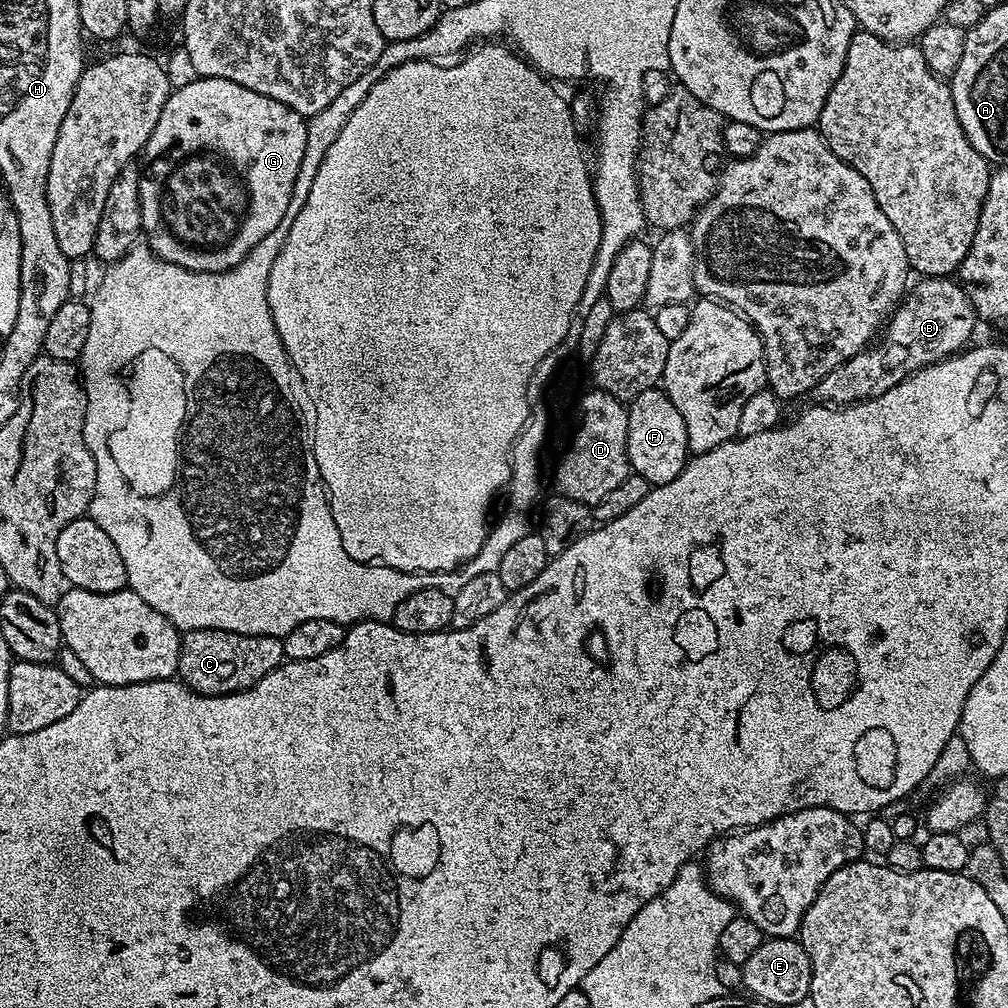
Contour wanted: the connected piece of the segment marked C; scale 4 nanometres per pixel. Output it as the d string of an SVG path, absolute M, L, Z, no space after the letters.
M199 628L184 632L180 637L180 657L178 658L178 676L182 683L200 693L201 696L229 696L231 692L244 692L254 687L266 674L285 663L284 642L278 636L251 636L238 634L230 630Z

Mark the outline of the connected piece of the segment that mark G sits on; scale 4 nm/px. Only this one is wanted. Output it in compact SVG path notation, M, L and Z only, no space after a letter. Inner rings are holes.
M192 78L189 84L169 95L158 126L154 126L147 142L149 149L176 149L169 160L156 160L143 169L140 177L143 231L160 232L165 228L180 240L180 244L169 246L167 255L186 268L222 272L241 264L249 250L282 222L306 154L307 133L305 117L274 98L266 98L266 94L246 90L246 86L222 78ZM180 148L197 148L201 156L184 160ZM220 156L228 159L221 172ZM204 172L212 180L219 176L228 180L232 172L245 176L248 196L240 188L188 188L188 184L202 183Z

